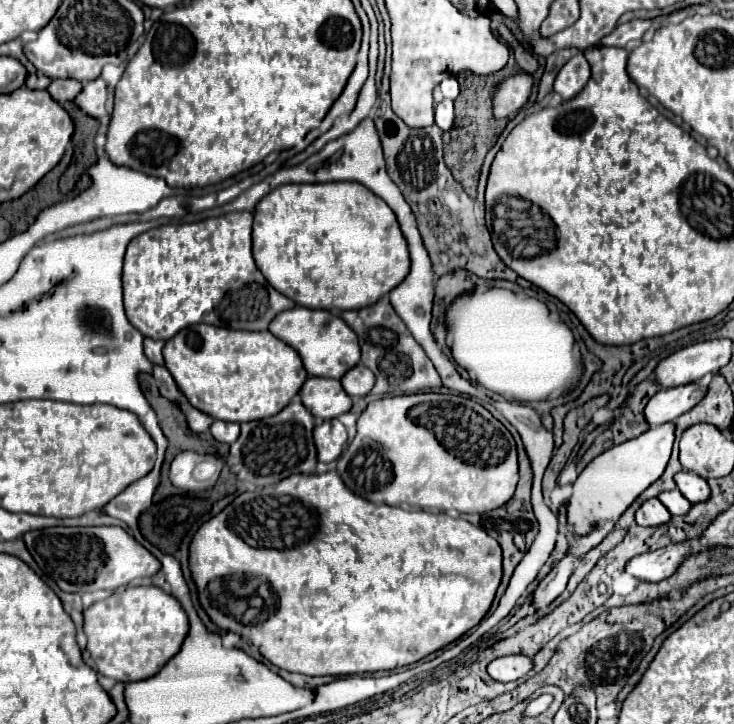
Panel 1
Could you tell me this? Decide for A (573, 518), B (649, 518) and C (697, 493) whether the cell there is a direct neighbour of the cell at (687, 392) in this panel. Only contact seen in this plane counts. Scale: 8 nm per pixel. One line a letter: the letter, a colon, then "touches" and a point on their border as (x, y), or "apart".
A: touches (661, 425)
B: apart
C: apart

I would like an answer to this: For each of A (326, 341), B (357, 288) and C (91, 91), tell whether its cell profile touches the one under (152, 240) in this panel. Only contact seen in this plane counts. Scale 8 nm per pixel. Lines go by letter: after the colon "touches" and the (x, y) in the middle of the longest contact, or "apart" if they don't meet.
A: touches (279, 312)
B: touches (260, 270)
C: apart

